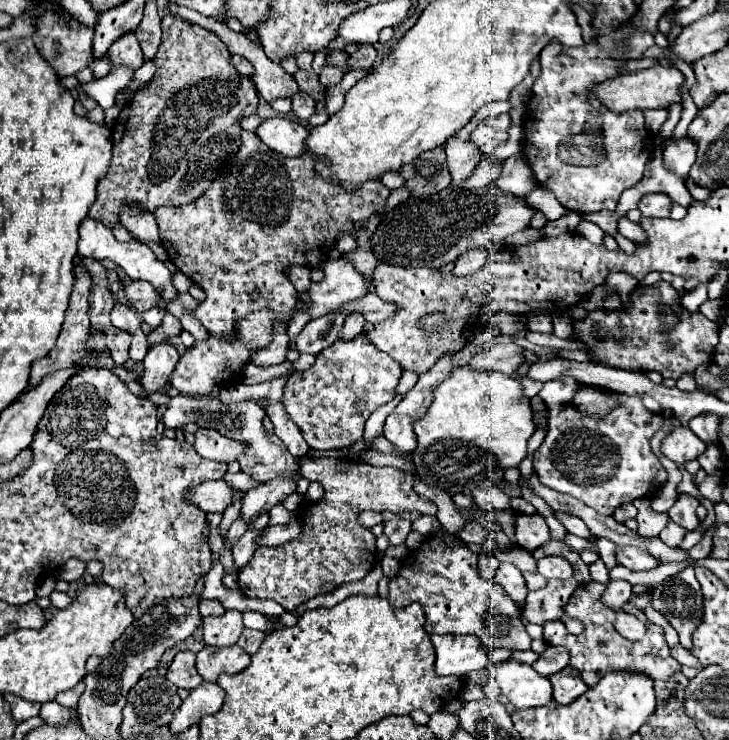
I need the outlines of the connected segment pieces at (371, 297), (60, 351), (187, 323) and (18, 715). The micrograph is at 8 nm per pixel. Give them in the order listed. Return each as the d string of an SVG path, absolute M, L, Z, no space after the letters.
M369 292L355 302L347 302L347 306L339 306L339 310L333 310L333 312L341 312L345 316L357 312L357 314L363 314L367 322L375 324L375 322L387 320L389 316L393 316L395 314L395 304L383 302L381 298L377 298L375 292Z
M79 254L73 258L73 274L75 274L75 280L73 280L73 290L71 290L71 296L69 296L69 306L67 306L67 312L65 312L61 334L59 334L53 350L47 356L33 362L29 386L37 386L43 380L43 376L47 376L55 370L61 370L61 368L69 368L69 366L81 362L85 356L89 356L89 352L85 348L85 342L91 338L91 332L89 332L89 304L87 304L87 296L89 296L89 288L91 288L91 276L87 274L87 270L83 270L83 258Z
M187 312L187 314L181 318L181 324L183 324L183 330L189 332L197 342L203 340L203 338L209 338L209 332L203 330L203 324L193 316L193 312Z
M3 694L5 700L9 700L11 710L13 710L13 718L17 724L25 722L31 716L39 716L39 702L27 702L15 694Z

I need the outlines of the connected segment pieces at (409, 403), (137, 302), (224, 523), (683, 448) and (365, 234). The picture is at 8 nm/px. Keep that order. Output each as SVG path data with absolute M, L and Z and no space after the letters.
M443 356L431 370L419 374L419 382L411 392L403 396L397 408L387 416L383 436L393 444L397 454L411 454L417 446L417 438L413 432L415 420L419 420L433 402L433 390L451 374L453 364L451 356Z
M137 280L125 286L125 298L137 312L147 312L157 306L157 292L153 286L147 286L147 282Z
M236 490L235 497L230 506L223 513L223 518L218 526L219 534L223 535L226 533L231 524L239 517L242 499L246 492Z
M687 426L675 428L661 444L661 452L677 464L695 460L697 456L701 456L705 452L705 448L707 448L707 444L699 442L699 438L695 438L695 434L691 434L691 430Z
M371 218L371 222L367 224L367 230L361 230L359 236L357 236L357 244L359 244L357 250L351 252L351 254L345 254L345 258L351 260L351 262L357 266L357 270L363 272L363 274L371 274L371 270L377 266L377 264L375 264L377 258L375 258L375 254L369 250L369 238L371 238L371 234L375 232L375 228L377 228L379 222L381 222L381 218Z

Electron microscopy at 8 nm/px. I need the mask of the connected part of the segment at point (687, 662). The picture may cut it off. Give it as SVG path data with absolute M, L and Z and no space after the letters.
M675 646L675 648L671 648L671 656L673 656L677 662L681 662L681 666L703 668L695 656L691 656L687 650L683 650L683 646Z

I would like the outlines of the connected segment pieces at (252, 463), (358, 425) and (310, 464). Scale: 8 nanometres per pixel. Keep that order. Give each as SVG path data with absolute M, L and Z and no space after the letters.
M177 394L167 402L163 422L167 428L179 428L183 424L193 422L199 428L213 428L231 440L241 440L247 446L243 458L239 458L241 470L245 474L249 474L251 478L255 478L257 482L267 482L267 480L273 480L283 474L295 476L295 472L299 468L297 458L289 454L285 444L275 434L265 432L263 418L265 418L265 410L257 402L237 402L231 406L223 406L223 402L219 402L219 398L211 398L211 396L189 398L185 394Z
M359 334L355 340L337 340L327 350L319 352L309 370L293 372L281 400L309 448L347 448L363 440L365 422L371 412L395 396L401 372L401 366L393 358L377 350L363 334Z
M303 458L301 462L301 474L305 478L315 478L323 484L325 494L319 502L307 502L305 508L307 514L303 518L303 534L297 540L291 540L283 546L273 548L257 548L251 562L239 570L239 590L247 598L269 598L279 602L287 612L295 612L299 604L335 590L343 582L353 582L365 578L373 566L375 566L375 536L371 530L367 530L359 520L357 514L363 510L373 512L419 512L419 514L435 514L437 506L427 500L425 496L419 496L413 492L413 476L407 472L401 472L397 468L375 468L363 462L353 462L347 458Z

